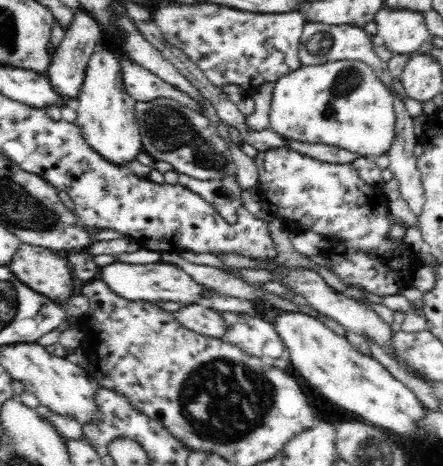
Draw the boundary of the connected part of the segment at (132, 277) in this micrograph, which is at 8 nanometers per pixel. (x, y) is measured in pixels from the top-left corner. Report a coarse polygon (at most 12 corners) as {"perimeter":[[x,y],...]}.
{"perimeter":[[173,263],[101,267],[130,301],[205,303],[205,292]]}

